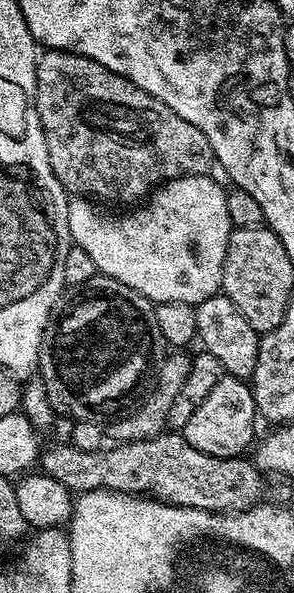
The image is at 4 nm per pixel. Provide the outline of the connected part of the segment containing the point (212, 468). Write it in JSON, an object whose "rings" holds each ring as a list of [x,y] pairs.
{"rings":[[[161,433],[153,439],[104,445],[99,451],[83,451],[71,445],[52,447],[49,451],[47,448],[38,460],[38,467],[43,474],[54,477],[54,481],[62,481],[62,485],[66,485],[73,493],[121,491],[127,495],[157,499],[159,503],[169,503],[175,507],[193,507],[217,513],[249,511],[250,508],[265,502],[266,499],[264,495],[265,472],[261,471],[251,458],[223,459],[210,457],[206,453],[198,453],[198,449],[194,449],[194,445],[190,445],[190,441],[186,441],[180,433]]]}

